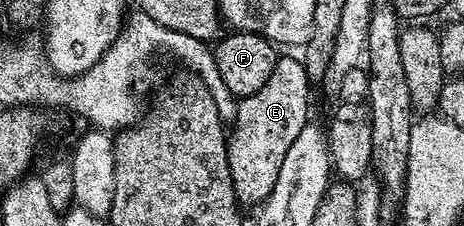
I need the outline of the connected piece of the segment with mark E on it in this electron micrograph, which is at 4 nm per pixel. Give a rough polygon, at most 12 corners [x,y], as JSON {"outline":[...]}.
{"outline":[[300,57],[236,103],[227,141],[238,203],[260,204],[310,121]]}

